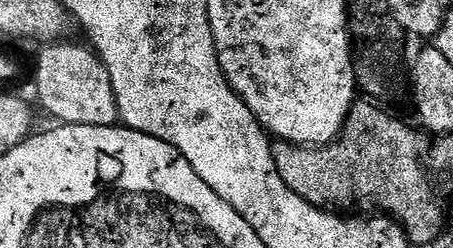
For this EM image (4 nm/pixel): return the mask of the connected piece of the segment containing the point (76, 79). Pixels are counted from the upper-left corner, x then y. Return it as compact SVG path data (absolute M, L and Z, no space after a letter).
M71 42L45 45L36 62L36 92L43 108L62 124L115 127L118 107L110 75L102 60L89 47Z

